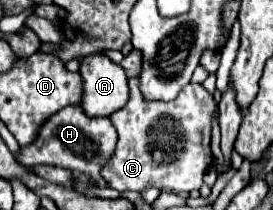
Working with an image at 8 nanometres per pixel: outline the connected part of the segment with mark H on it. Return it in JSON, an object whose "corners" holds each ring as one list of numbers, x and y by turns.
{"corners":[[81,105,63,107,41,127,37,141,21,149,17,161,21,165,35,165,33,161,59,161,59,167,77,171,85,175,91,183,107,185,103,181,101,171,103,171,103,165,111,161,109,157,115,151,115,141,117,141,117,133,109,117,87,117]]}

